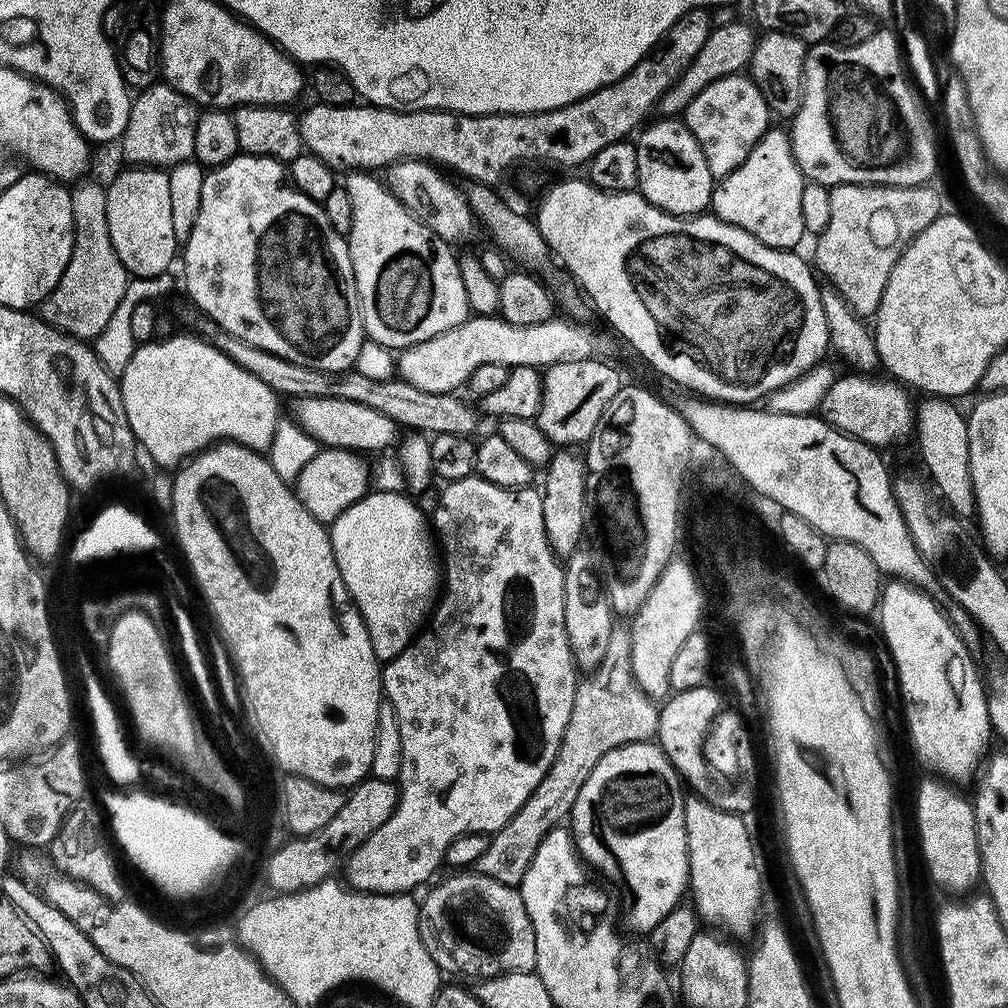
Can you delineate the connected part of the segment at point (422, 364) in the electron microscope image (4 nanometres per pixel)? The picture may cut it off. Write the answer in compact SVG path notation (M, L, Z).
M495 314L490 316L469 315L458 326L438 334L434 338L426 338L426 342L418 342L414 346L403 349L398 356L398 376L410 386L418 390L426 390L430 394L455 393L456 388L463 389L467 385L470 374L478 370L478 366L486 366L486 362L498 362L498 366L506 366L508 369L516 367L534 367L543 370L549 364L558 362L570 362L571 360L591 360L597 355L596 336L588 328L583 328L583 323L573 322L571 319L553 318L535 324L534 326L514 326L506 322L504 317Z

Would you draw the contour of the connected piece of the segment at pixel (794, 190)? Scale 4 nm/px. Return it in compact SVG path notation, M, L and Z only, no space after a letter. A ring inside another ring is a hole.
M772 126L758 146L750 150L750 158L713 187L710 212L722 222L746 230L766 246L792 250L806 236L802 216L805 185L804 175L794 159L791 135Z

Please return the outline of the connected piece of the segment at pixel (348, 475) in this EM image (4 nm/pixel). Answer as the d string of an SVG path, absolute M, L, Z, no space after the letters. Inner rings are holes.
M324 448L302 466L294 481L294 491L298 502L310 510L319 524L330 526L347 508L368 495L368 468L360 460L363 459L357 453L346 448Z

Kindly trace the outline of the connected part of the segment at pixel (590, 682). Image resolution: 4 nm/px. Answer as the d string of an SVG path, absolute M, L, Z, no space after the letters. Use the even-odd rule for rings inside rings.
M613 627L606 654L602 654L602 662L576 685L574 710L570 710L570 722L566 724L562 746L558 748L546 778L538 782L538 790L526 798L522 810L518 810L518 814L514 814L514 818L510 818L510 822L506 822L506 826L502 826L502 830L489 839L486 854L482 854L474 865L480 875L489 876L508 887L519 886L542 840L552 828L563 825L571 817L578 790L586 786L586 778L590 778L594 766L598 766L598 762L602 762L610 750L657 739L660 708L657 701L649 698L633 680L631 654L631 631L627 627Z

